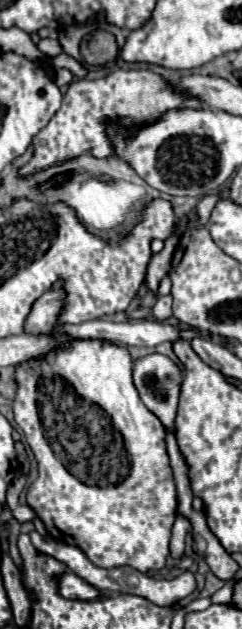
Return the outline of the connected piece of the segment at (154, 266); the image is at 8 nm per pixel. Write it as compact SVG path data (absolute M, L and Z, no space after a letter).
M171 236L165 240L165 248L159 252L159 254L153 254L151 262L149 262L149 270L147 270L147 290L157 294L157 288L159 288L159 282L161 278L167 276L169 272L169 262L171 262L171 256L173 256L173 250L177 246L177 236Z

